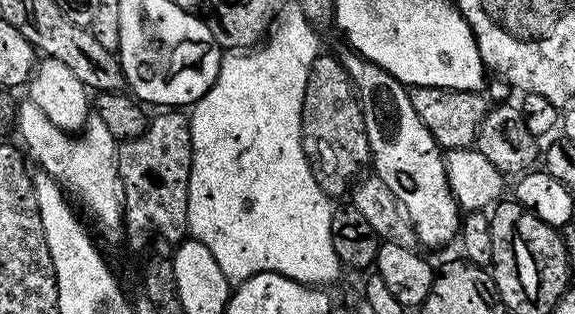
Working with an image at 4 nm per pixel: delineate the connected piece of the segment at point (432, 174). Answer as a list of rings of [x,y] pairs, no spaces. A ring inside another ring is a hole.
[[[357,53],[343,54],[341,60],[354,82],[364,113],[373,174],[379,175],[384,185],[392,189],[414,226],[415,240],[423,243],[423,248],[442,247],[453,239],[455,242],[460,235],[460,208],[446,180],[444,151],[432,133],[428,133],[428,125],[420,121],[416,109],[412,109],[406,84]]]

